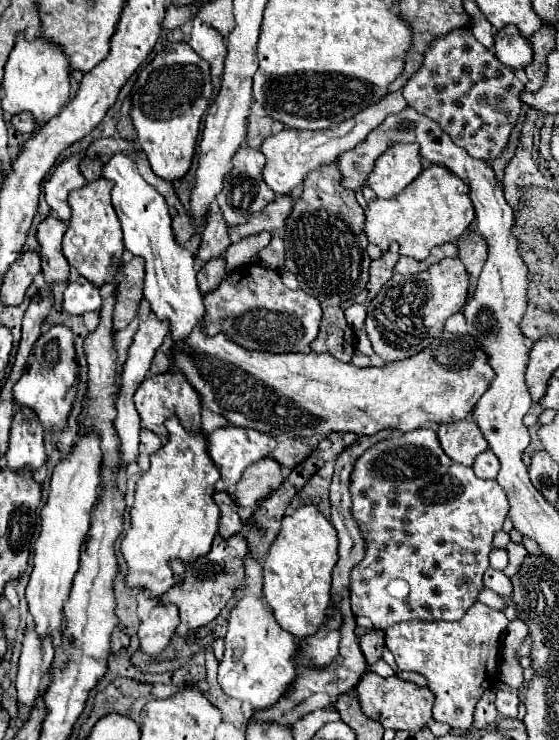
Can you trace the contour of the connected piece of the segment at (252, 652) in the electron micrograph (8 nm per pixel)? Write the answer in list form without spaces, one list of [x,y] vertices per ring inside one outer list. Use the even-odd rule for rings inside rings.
[[[245,556],[243,568],[247,592],[229,616],[225,636],[225,656],[219,664],[219,686],[229,696],[241,702],[249,702],[255,710],[261,710],[275,704],[277,698],[287,690],[289,682],[295,678],[293,654],[297,650],[297,644],[295,636],[283,630],[279,622],[275,622],[271,608],[265,604],[261,592],[263,586],[261,564],[255,558]]]

